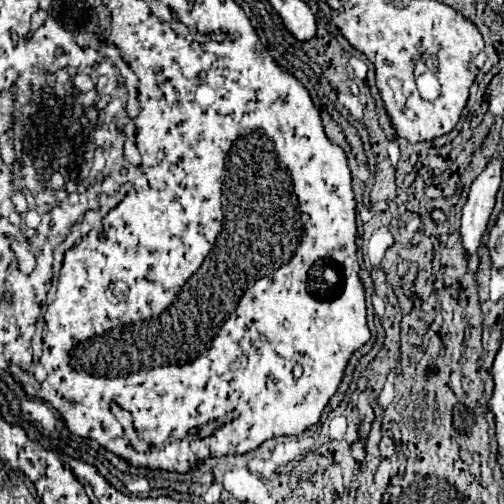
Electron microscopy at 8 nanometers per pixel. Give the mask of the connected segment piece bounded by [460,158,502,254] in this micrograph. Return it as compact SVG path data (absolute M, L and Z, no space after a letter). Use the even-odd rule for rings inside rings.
M500 158L492 160L484 172L472 182L468 202L462 210L462 224L460 224L460 236L462 236L462 248L466 254L476 254L476 250L482 244L482 236L486 232L496 192L500 186L500 174L502 174L502 162Z

